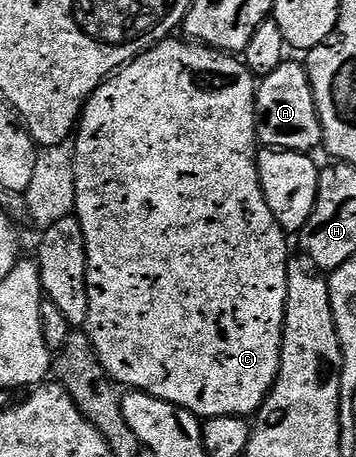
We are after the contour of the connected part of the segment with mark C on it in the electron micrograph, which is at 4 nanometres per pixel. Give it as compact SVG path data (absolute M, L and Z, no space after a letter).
M168 37L162 43L151 47L148 51L138 55L131 62L120 67L110 79L104 79L103 84L90 95L83 114L80 115L77 130L74 132L75 142L75 207L74 216L79 220L83 236L85 237L85 253L87 254L87 292L89 293L89 317L85 328L87 336L91 339L93 349L101 361L101 365L107 370L107 376L116 384L133 391L143 391L146 395L157 397L161 401L169 401L181 409L193 412L200 420L206 421L217 417L240 417L254 416L259 406L267 400L267 394L275 383L279 372L279 358L283 348L283 318L285 317L285 297L287 296L287 255L288 236L277 225L273 217L273 209L265 201L265 193L261 189L259 180L259 160L257 158L257 116L255 113L255 92L257 90L256 76L252 75L250 69L242 58L225 51L215 51L203 44L188 41L186 38Z

